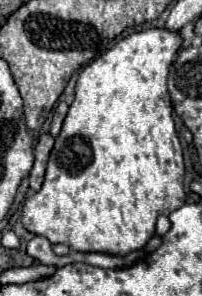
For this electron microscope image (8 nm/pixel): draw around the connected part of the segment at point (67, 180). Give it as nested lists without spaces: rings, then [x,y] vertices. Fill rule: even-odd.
[[[164,27],[142,29],[142,31],[136,31],[128,37],[124,37],[122,41],[118,41],[110,51],[106,51],[102,57],[98,57],[96,61],[92,61],[90,65],[86,65],[80,71],[78,81],[76,81],[76,99],[68,109],[68,115],[64,119],[60,135],[56,137],[56,145],[50,153],[50,161],[46,167],[46,177],[44,177],[42,189],[36,191],[32,197],[28,197],[24,203],[22,225],[26,227],[26,231],[46,237],[52,245],[64,243],[70,249],[82,251],[82,253],[106,251],[106,253],[114,253],[114,255],[126,255],[126,253],[136,251],[146,245],[146,241],[154,235],[156,219],[160,215],[170,215],[172,211],[182,207],[182,203],[186,201],[184,187],[182,187],[184,185],[184,157],[182,157],[182,145],[176,135],[176,127],[174,127],[174,119],[172,119],[172,105],[170,105],[170,97],[168,97],[168,89],[166,89],[166,77],[168,77],[170,65],[178,53],[180,45],[182,45],[182,35],[178,31],[170,31]]]

